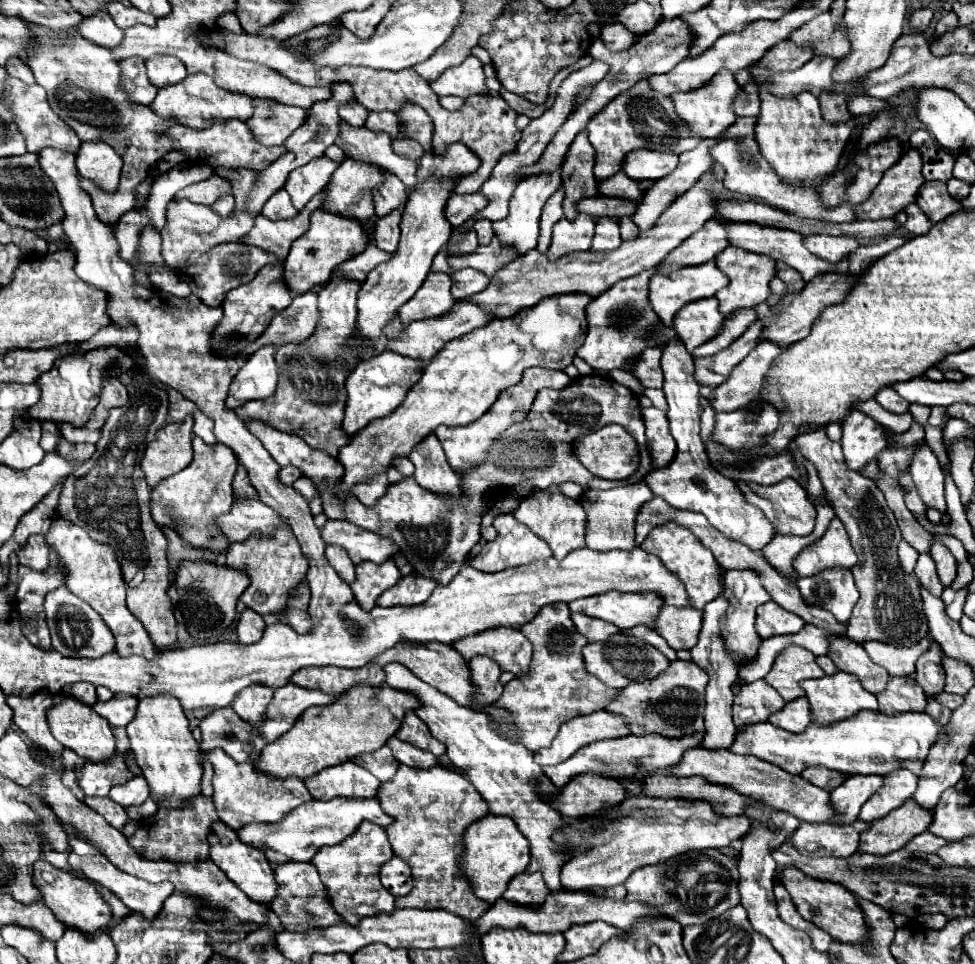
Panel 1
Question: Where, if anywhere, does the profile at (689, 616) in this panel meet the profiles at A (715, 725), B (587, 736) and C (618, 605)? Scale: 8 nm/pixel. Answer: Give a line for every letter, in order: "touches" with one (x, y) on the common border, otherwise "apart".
A: touches (699, 630)
B: apart
C: touches (656, 615)

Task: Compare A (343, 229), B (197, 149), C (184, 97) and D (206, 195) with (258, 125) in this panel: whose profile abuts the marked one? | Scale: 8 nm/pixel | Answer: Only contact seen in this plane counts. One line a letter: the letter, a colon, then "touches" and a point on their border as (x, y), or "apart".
A: apart
B: touches (259, 141)
C: touches (253, 110)
D: apart

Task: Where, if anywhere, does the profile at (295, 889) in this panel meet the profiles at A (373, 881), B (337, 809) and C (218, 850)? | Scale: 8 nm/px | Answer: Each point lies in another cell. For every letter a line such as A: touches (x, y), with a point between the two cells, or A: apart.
A: touches (326, 892)
B: touches (298, 861)
C: touches (278, 889)

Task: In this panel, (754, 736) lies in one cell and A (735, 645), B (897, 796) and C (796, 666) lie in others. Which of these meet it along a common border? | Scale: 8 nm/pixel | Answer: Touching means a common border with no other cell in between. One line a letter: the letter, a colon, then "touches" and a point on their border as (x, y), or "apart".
A: apart
B: touches (902, 769)
C: apart

